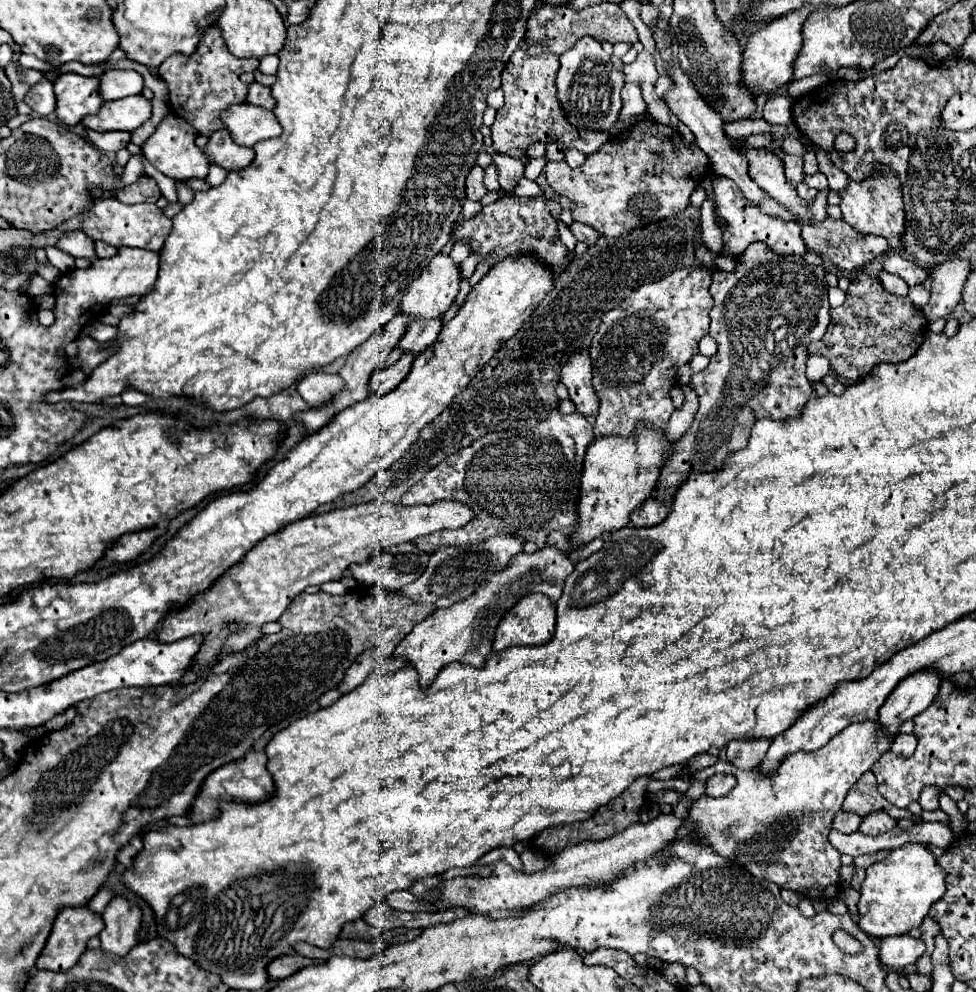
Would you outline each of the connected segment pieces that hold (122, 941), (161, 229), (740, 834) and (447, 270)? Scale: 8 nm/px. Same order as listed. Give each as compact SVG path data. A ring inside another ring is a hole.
M114 897L104 913L104 931L100 933L102 951L124 957L136 943L138 943L138 931L140 931L140 909L132 907L126 899Z
M98 199L96 205L92 205L92 209L88 211L88 217L80 223L80 229L94 241L104 241L112 247L126 245L126 247L160 251L164 247L166 237L170 235L172 221L156 205L130 205L130 207L126 207L126 215L124 215L122 201Z
M862 721L848 725L844 731L834 735L830 743L812 753L794 753L784 759L780 769L770 777L762 777L756 769L740 771L731 763L718 760L714 765L697 771L691 776L695 780L707 780L717 772L733 774L737 785L724 797L712 799L708 795L700 797L690 807L690 819L696 829L694 835L702 837L702 843L714 847L718 853L730 861L742 865L758 879L776 883L780 889L792 889L804 897L830 901L840 895L840 853L830 845L828 833L832 829L832 817L840 811L846 791L860 779L862 773L870 771L872 765L890 751L894 739L882 729L880 721Z
M438 253L430 265L428 265L428 273L422 273L416 281L412 281L412 285L408 287L408 293L402 297L400 305L404 313L410 313L414 317L440 317L448 311L448 307L454 303L458 291L460 291L460 265L454 263L454 259L446 253Z

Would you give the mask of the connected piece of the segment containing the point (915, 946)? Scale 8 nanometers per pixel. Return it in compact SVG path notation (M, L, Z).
M904 935L880 939L880 949L882 965L890 971L898 971L908 965L914 965L918 957L926 951L926 945L922 943L922 939L912 939L910 935Z

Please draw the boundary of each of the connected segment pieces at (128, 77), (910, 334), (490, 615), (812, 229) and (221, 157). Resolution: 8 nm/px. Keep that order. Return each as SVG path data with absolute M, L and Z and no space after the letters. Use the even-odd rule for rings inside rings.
M112 69L100 77L100 93L104 101L136 95L136 93L142 93L142 89L144 89L144 77L136 71Z
M852 275L844 305L830 309L830 325L826 335L810 343L808 353L824 355L832 369L844 379L862 379L878 363L900 363L916 353L924 341L924 315L914 309L908 297L896 297L886 289L876 289L870 275Z
M544 547L536 553L518 553L512 557L512 561L498 573L492 573L480 589L466 601L460 601L448 609L436 609L432 615L428 615L422 623L418 623L396 647L394 655L404 655L408 661L416 667L420 685L428 687L436 673L452 663L464 663L472 667L484 665L486 655L492 651L492 637L496 631L498 621L504 617L510 605L518 603L528 593L544 593L554 603L562 595L564 579L574 571L574 561L570 559L570 553L560 551L556 547Z
M828 217L828 221L824 221L824 225L802 225L802 237L810 251L814 251L818 255L826 255L836 267L840 267L846 273L860 269L862 265L870 263L872 259L876 259L878 255L884 255L890 249L888 241L884 241L884 237L862 235L856 229L852 229L846 221L832 219L832 217Z
M228 129L212 133L210 135L210 143L206 145L204 153L210 157L210 163L226 167L228 171L248 167L254 161L254 157L256 157L252 147L236 145L232 135L228 133Z

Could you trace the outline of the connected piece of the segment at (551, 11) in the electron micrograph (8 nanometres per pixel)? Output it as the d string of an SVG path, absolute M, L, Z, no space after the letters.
M610 1L602 2L600 5L591 5L582 11L542 5L532 13L532 17L528 17L528 23L526 23L526 41L544 41L544 45L548 45L548 51L558 53L558 55L570 49L574 41L584 35L590 35L598 41L610 41L610 43L618 43L618 41L636 43L638 41L636 29L628 21L626 13L618 4Z

